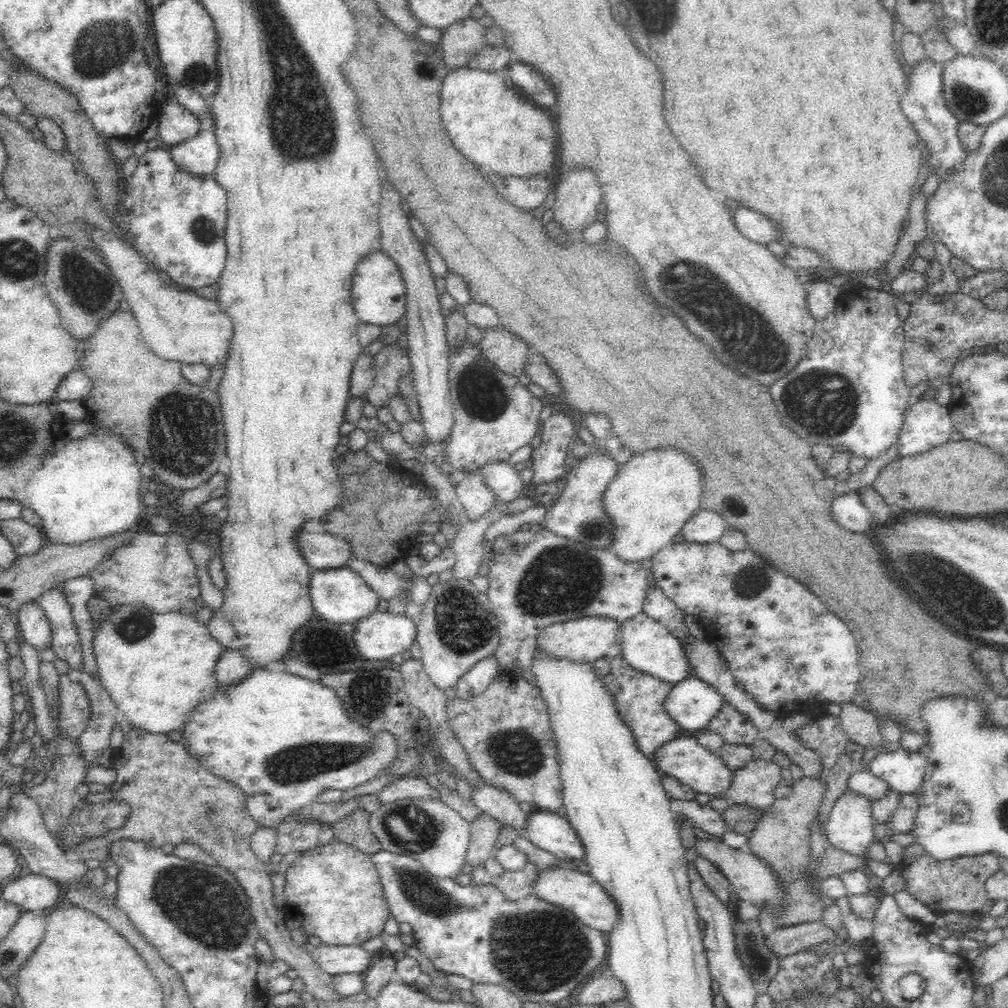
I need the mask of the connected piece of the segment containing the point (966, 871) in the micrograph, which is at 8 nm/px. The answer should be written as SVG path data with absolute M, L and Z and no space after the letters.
M910 842L903 848L903 857L897 871L904 879L905 891L932 912L940 914L956 911L973 915L982 910L989 900L985 882L999 869L999 862L1000 857L994 853L938 861L930 858L918 843Z

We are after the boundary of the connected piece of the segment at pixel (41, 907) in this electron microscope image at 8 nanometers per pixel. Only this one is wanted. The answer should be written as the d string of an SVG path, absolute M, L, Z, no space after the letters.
M16 874L12 882L4 886L2 898L24 905L26 909L47 913L54 909L62 897L62 886L53 878L41 874Z

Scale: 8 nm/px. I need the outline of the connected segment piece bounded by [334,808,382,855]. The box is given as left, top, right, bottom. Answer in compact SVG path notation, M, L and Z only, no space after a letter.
M358 808L334 826L335 840L348 843L371 855L382 850L380 839L371 831L369 813L366 810Z

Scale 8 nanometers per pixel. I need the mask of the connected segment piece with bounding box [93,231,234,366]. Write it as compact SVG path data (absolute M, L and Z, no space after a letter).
M94 231L93 239L104 253L104 263L109 266L113 277L123 288L130 312L140 323L146 343L158 357L182 364L200 362L210 366L225 361L234 329L231 318L216 302L198 296L191 289L159 282L158 270L145 263L131 243L120 241L114 235L102 231Z

